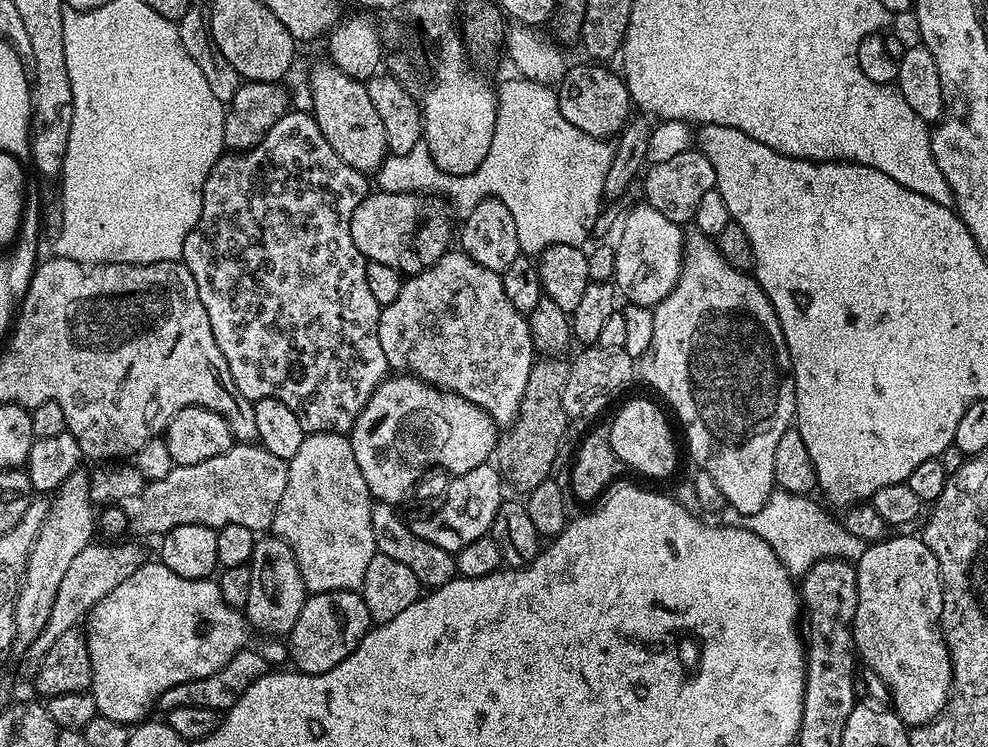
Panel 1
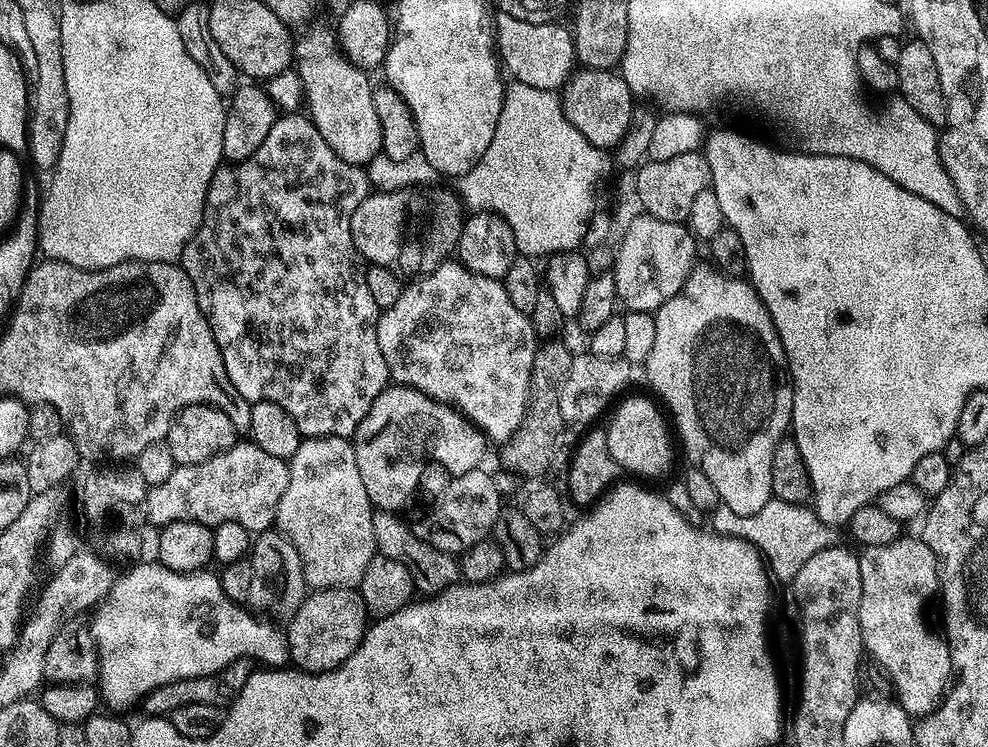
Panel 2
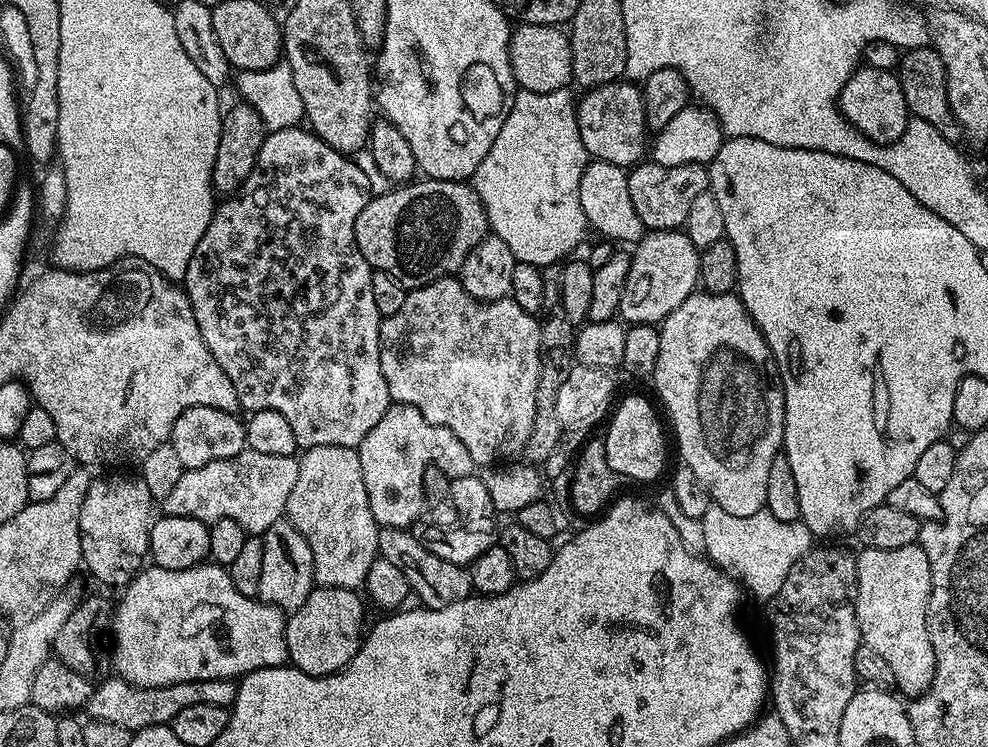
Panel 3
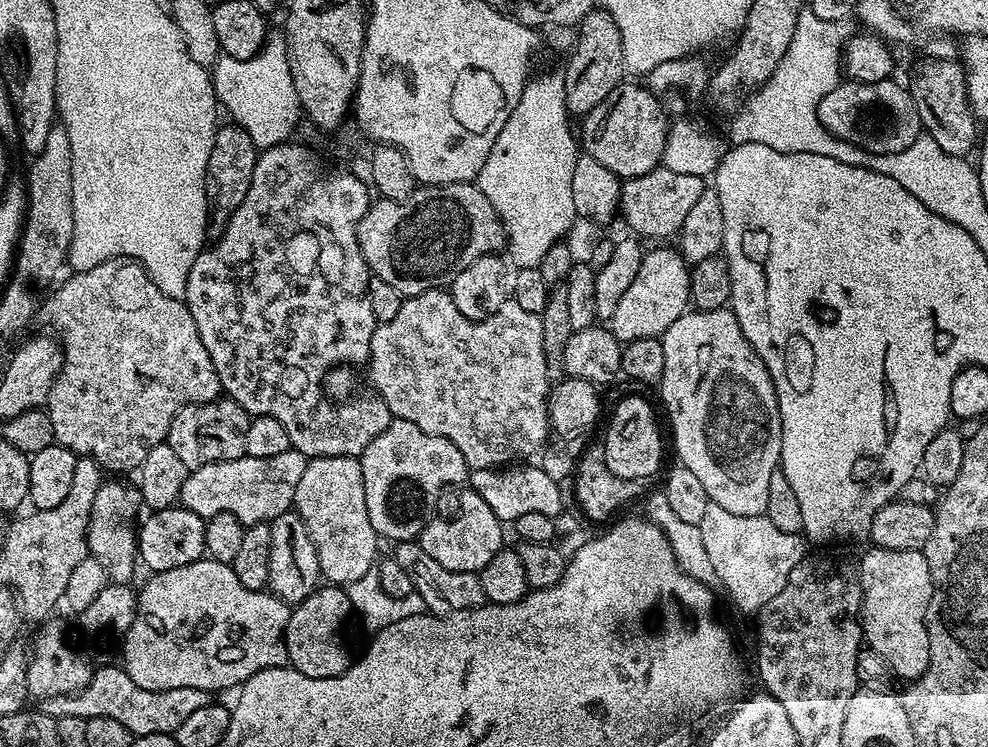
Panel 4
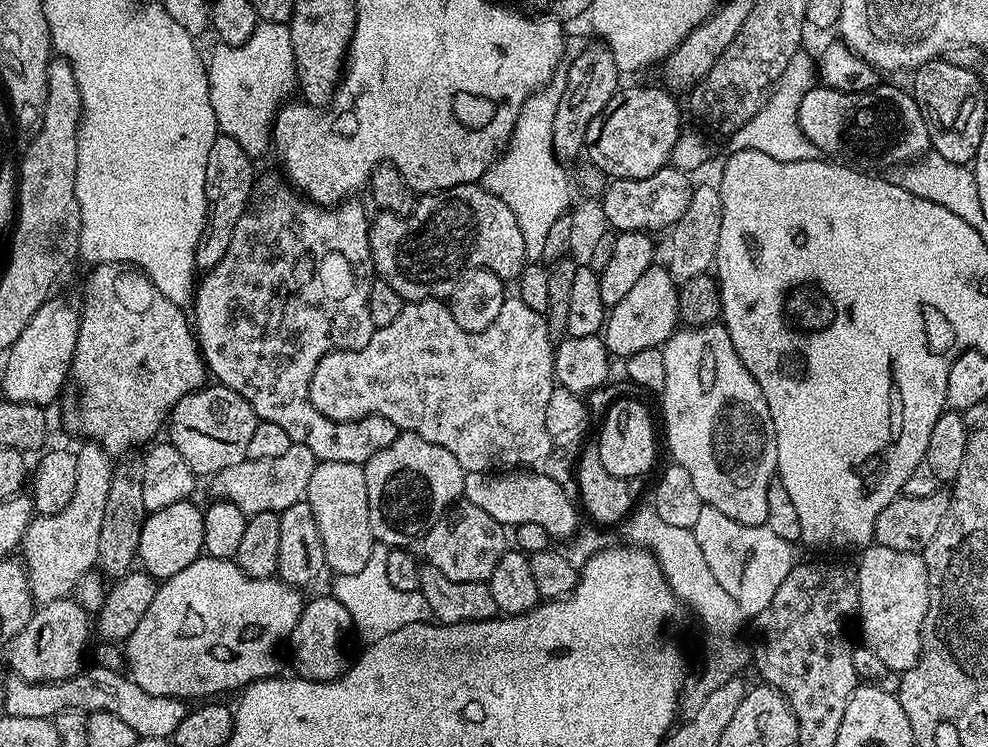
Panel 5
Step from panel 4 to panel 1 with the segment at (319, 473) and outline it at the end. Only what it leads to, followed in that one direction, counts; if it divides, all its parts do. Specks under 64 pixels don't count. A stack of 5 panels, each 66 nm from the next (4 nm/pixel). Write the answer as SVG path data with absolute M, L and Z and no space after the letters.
M336 430L305 435L298 454L288 461L286 494L278 502L271 531L294 550L309 593L363 589L366 566L378 553L372 525L372 495L354 462L352 441Z

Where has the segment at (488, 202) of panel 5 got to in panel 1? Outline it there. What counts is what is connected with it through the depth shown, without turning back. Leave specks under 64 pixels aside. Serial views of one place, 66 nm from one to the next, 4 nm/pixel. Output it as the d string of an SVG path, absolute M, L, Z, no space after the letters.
M373 191L365 196L364 201L354 210L350 218L350 234L354 238L354 246L363 254L365 261L382 262L386 266L394 266L405 277L417 276L422 270L434 266L438 258L450 251L454 244L454 224L448 213L449 201L427 194L415 192L381 192Z

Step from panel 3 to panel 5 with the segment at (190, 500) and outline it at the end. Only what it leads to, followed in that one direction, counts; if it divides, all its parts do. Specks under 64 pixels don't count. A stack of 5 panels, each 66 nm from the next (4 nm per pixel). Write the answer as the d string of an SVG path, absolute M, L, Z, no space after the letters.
M292 443L290 450L278 458L247 459L238 462L238 466L226 466L226 470L211 477L211 495L234 502L234 506L238 506L238 510L242 510L247 517L259 512L285 512L294 506L294 502L305 499L310 474L314 474L317 463L316 456L309 448Z

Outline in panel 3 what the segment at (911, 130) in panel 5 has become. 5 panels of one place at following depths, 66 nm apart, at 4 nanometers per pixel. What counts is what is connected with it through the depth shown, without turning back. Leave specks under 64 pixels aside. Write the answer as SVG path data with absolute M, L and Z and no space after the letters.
M869 66L857 67L842 86L838 101L840 113L875 144L893 144L906 130L910 119L906 94L902 94L899 75L895 71L876 69Z

